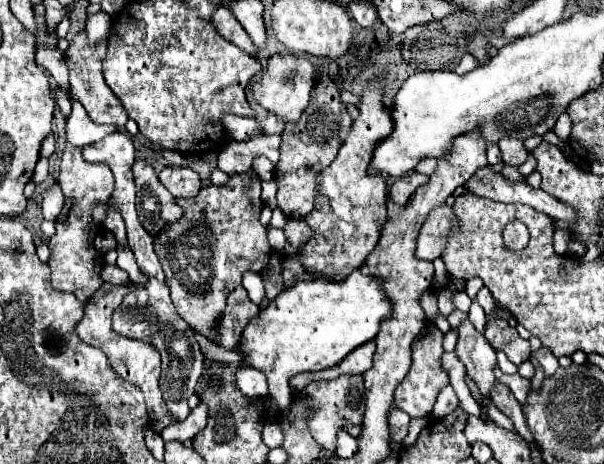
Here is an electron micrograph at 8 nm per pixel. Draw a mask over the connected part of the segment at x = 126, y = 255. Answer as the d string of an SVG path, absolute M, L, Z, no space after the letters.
M117 243L117 249L115 249L115 251L117 251L117 255L119 255L117 265L129 273L131 283L141 283L141 285L145 285L145 283L147 283L147 277L139 271L139 267L137 267L137 263L135 263L135 257L133 257L133 251L129 249L129 245L127 245L127 243Z

